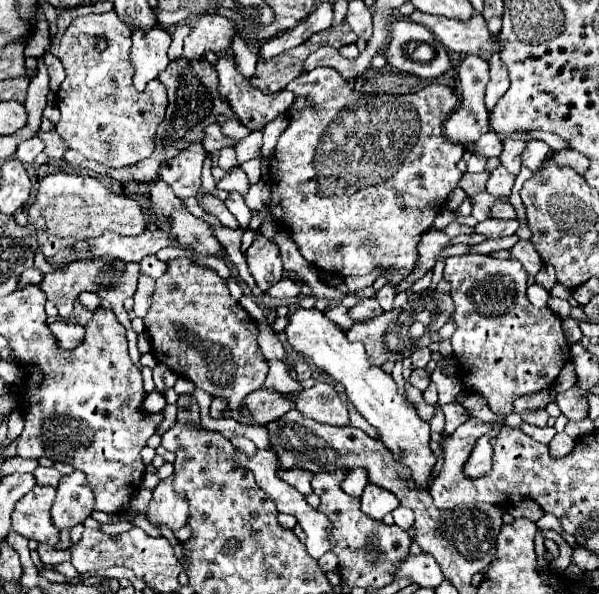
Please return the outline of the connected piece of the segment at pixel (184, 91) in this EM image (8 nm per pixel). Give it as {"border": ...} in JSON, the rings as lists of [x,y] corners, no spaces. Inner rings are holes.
{"border":[[[184,56],[172,60],[166,70],[158,76],[158,80],[162,84],[166,84],[168,90],[168,110],[166,110],[166,118],[162,120],[162,124],[158,126],[156,132],[156,148],[152,152],[150,158],[142,160],[140,164],[122,168],[122,170],[114,170],[114,168],[104,168],[93,160],[85,159],[75,150],[67,150],[64,159],[75,166],[83,169],[98,172],[98,174],[110,174],[112,178],[120,180],[120,182],[128,182],[128,180],[136,180],[136,182],[152,182],[158,174],[158,168],[162,162],[174,158],[178,152],[186,150],[190,144],[198,142],[202,144],[204,140],[204,130],[208,124],[216,122],[216,116],[228,116],[238,120],[238,116],[234,116],[234,110],[230,110],[230,104],[226,104],[226,98],[222,98],[222,94],[218,92],[218,76],[214,66],[208,60],[186,60]]]}

